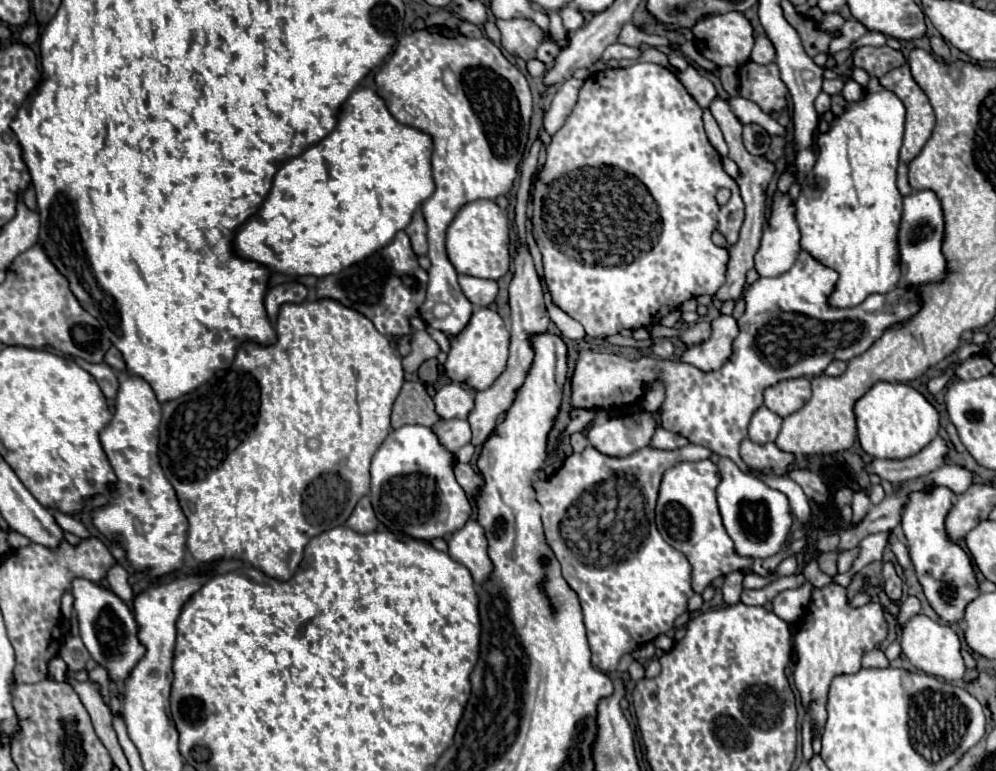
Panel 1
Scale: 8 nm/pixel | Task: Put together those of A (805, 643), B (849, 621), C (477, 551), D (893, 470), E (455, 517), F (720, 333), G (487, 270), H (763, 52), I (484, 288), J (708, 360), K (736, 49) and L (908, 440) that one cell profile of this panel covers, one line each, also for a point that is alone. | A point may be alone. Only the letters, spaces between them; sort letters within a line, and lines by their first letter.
A B
C
D
E
F J
G
H
I
K
L

